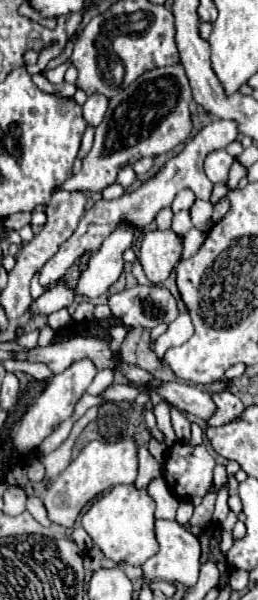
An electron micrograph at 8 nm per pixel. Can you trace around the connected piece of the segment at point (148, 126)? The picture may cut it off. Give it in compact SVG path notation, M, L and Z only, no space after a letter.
M183 65L159 67L143 73L133 85L117 93L109 101L109 109L95 129L95 143L83 159L83 169L69 177L59 189L67 191L101 191L115 183L121 167L135 163L141 157L157 157L175 149L191 133L191 87Z

